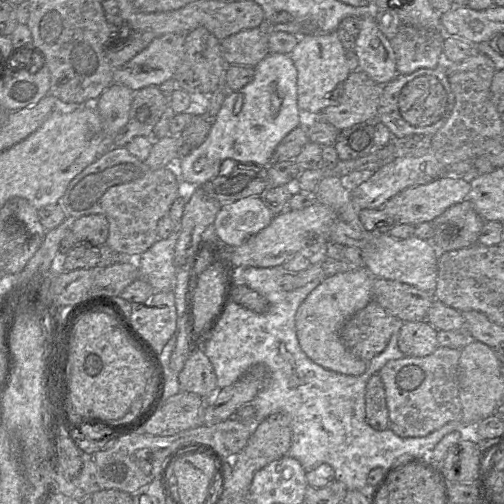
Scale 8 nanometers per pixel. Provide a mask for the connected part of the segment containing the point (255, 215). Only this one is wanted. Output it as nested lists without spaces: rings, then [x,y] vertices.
[[[261,196],[226,203],[215,217],[209,239],[219,240],[227,248],[237,247],[267,227],[273,216]]]

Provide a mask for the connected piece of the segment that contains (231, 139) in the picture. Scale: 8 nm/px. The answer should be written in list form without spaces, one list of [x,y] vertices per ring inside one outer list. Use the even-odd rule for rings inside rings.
[[[270,53],[254,71],[250,83],[240,90],[228,92],[206,140],[172,166],[184,184],[191,188],[201,187],[219,175],[225,159],[268,167],[280,141],[303,124],[304,113],[297,103],[297,69],[290,55]]]

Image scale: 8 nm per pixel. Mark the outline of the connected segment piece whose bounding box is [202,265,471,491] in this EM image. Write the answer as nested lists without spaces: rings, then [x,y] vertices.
[[[282,265],[269,268],[236,267],[236,270],[231,270],[233,282],[244,283],[259,293],[268,301],[269,309],[266,313],[258,314],[231,298],[202,351],[213,366],[218,389],[232,385],[256,364],[267,367],[266,384],[252,401],[255,424],[276,413],[287,414],[292,426],[288,454],[297,459],[306,472],[320,464],[328,464],[335,472],[335,480],[343,483],[347,490],[367,491],[367,476],[372,469],[387,468],[401,458],[429,457],[445,435],[453,431],[461,434],[469,432],[471,427],[466,427],[461,421],[451,421],[424,437],[399,437],[390,428],[382,431],[373,429],[366,421],[366,385],[369,378],[379,374],[387,362],[405,357],[398,347],[398,334],[404,321],[396,319],[387,347],[367,363],[362,375],[352,376],[327,370],[303,352],[295,326],[297,309],[322,280],[315,279],[295,290],[285,291],[280,286],[280,279],[286,272],[290,271],[286,271]]]

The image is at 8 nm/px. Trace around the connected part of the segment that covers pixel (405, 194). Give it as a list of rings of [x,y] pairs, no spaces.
[[[442,175],[429,183],[406,188],[390,198],[382,207],[384,212],[393,218],[395,224],[417,226],[431,222],[450,206],[469,198],[470,180],[465,177]]]

